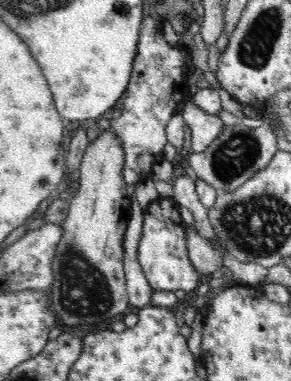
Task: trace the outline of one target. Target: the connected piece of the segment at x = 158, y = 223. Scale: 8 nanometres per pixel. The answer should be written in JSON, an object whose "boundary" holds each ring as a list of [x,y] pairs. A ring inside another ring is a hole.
{"boundary":[[[160,196],[144,208],[144,224],[139,240],[137,259],[153,290],[184,290],[188,296],[204,287],[204,275],[198,273],[188,259],[186,228],[178,211],[179,204],[172,197]]]}

